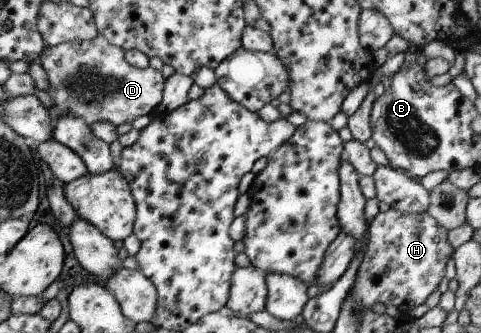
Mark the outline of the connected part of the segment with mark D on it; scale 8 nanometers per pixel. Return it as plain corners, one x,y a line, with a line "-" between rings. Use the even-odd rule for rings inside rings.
97,35
91,40
64,42
52,47
45,46
40,58
40,65
47,73
50,85
46,92
51,97
52,105
46,109
53,124
53,130
62,115
82,118
87,126
98,122
110,122
116,127
126,122
131,124
139,116
150,115
153,108
157,108
161,102
165,82
161,71
150,66
144,69
131,66
127,62
126,51
117,45
112,45
103,35

